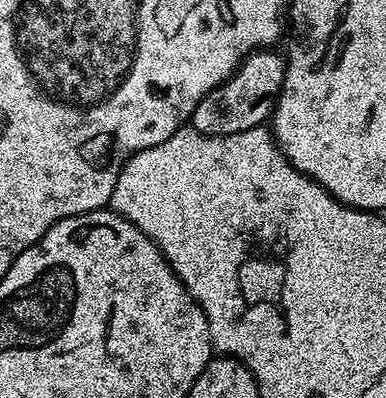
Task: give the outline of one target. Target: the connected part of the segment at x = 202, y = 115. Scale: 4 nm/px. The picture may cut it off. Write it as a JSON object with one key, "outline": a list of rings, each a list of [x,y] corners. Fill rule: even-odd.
{"outline":[[[262,48],[246,54],[236,72],[222,86],[207,92],[207,96],[199,100],[191,119],[192,129],[201,134],[234,134],[247,132],[247,128],[265,126],[277,106],[287,65],[282,55],[280,58],[273,52],[272,49]]]}

